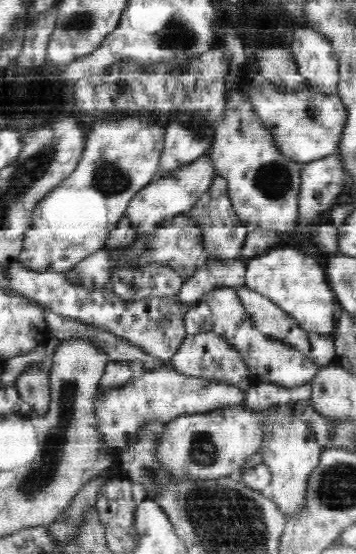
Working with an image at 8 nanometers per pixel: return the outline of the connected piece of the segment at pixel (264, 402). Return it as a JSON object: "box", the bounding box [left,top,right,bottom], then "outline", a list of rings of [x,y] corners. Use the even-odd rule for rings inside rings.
{"box":[244,381,312,412],"outline":[[[257,381],[246,392],[244,404],[255,412],[265,412],[267,408],[285,404],[294,404],[299,400],[312,398],[312,384],[302,384],[293,388],[283,387],[269,381]]]}

